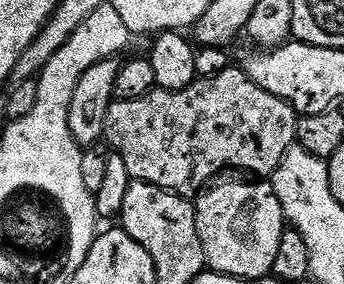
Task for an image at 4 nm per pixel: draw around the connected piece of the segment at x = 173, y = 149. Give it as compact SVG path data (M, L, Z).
M230 65L225 71L220 72L218 75L197 78L194 83L187 85L187 89L183 89L182 91L154 89L150 91L148 95L139 97L135 101L123 101L122 99L114 101L114 103L109 106L103 139L111 148L112 154L123 157L123 165L127 165L127 173L129 174L130 180L139 183L150 183L156 187L162 187L165 191L172 191L175 195L189 197L192 196L192 191L198 190L197 192L200 192L202 188L210 182L208 179L211 178L216 171L223 170L224 167L238 167L241 171L250 171L250 173L253 174L250 176L253 177L273 176L279 169L283 157L297 143L298 118L299 116L291 104L287 101L283 101L279 97L275 97L271 93L267 93L267 89L259 89L259 85L255 85L255 81L251 81L245 75L244 71L238 69L236 66Z

